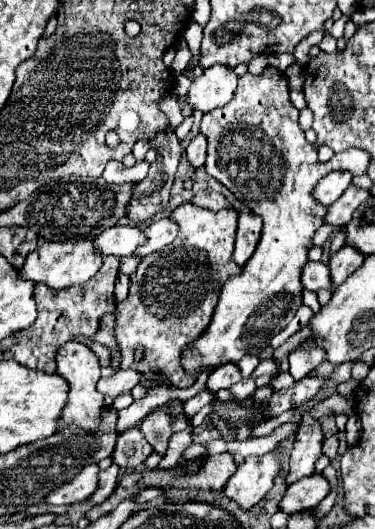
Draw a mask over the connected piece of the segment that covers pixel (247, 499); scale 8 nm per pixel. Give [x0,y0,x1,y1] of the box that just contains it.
[224,447,280,509]

